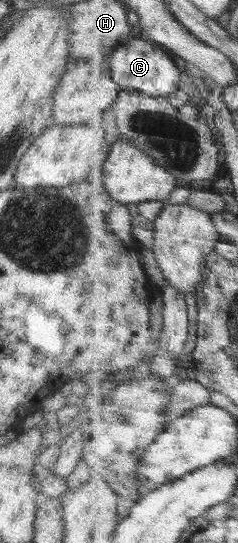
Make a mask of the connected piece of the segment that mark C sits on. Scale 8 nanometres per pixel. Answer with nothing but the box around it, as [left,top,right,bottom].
[110,37,183,96]

